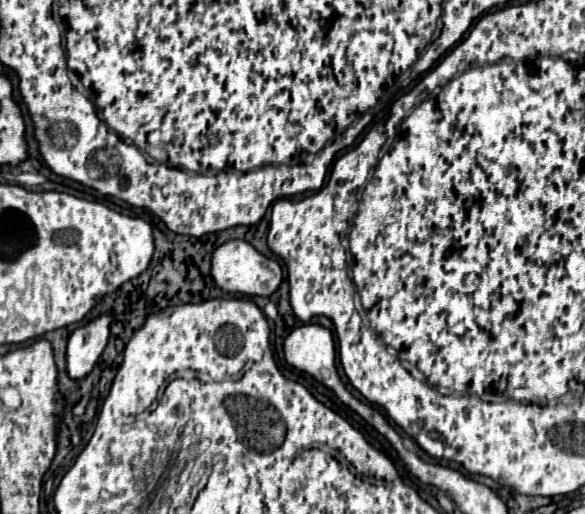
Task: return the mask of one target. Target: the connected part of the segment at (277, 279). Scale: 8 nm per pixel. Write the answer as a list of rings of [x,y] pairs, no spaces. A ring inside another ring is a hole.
[[[231,239],[213,251],[211,277],[227,293],[239,293],[239,295],[247,295],[247,297],[255,297],[255,295],[267,297],[279,287],[283,273],[281,273],[281,265],[275,259],[261,255],[251,243],[247,243],[243,239]]]

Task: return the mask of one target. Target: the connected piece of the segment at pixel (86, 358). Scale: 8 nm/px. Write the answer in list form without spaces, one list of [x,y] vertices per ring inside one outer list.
[[[105,311],[97,319],[89,321],[83,327],[77,327],[67,343],[67,373],[73,379],[85,377],[97,359],[101,357],[107,339],[109,327],[113,323],[113,313]]]

